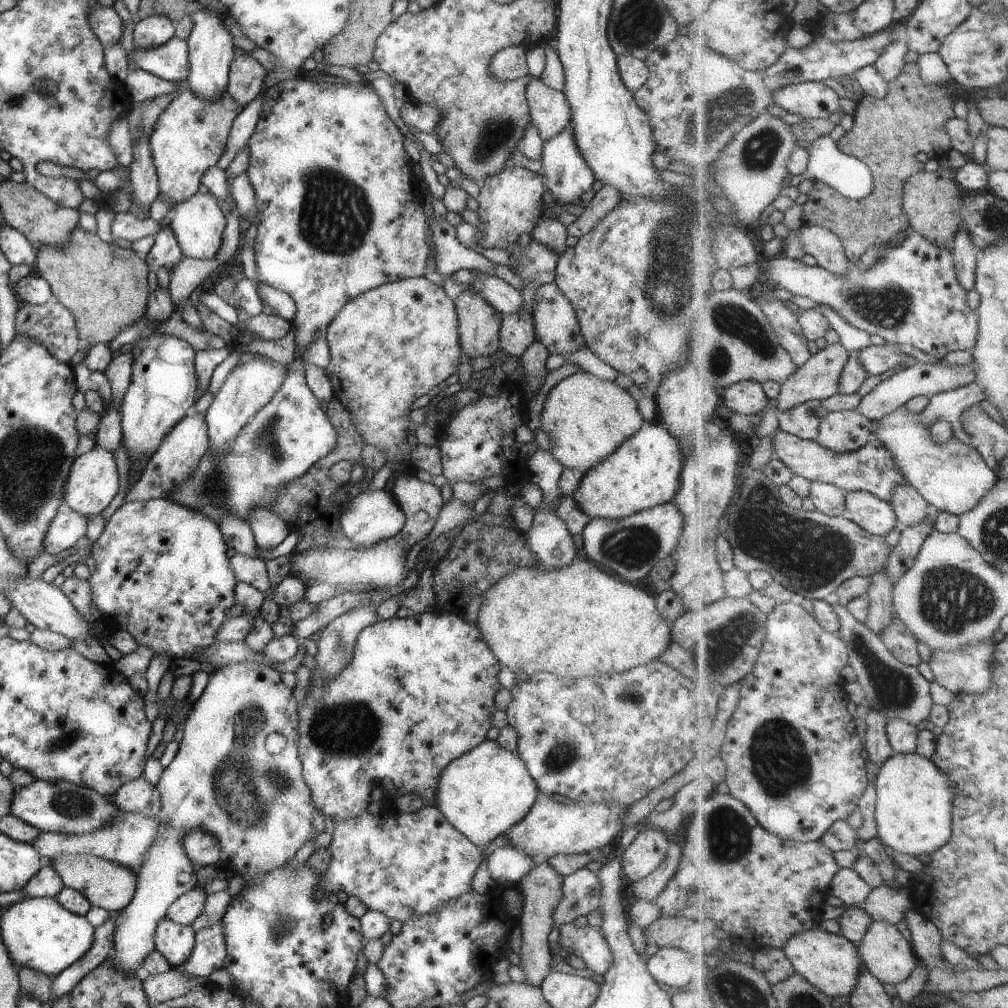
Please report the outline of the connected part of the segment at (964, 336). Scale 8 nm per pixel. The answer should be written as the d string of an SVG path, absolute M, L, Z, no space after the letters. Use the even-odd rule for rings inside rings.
M910 231L903 239L884 249L871 268L861 268L860 261L851 263L845 274L835 274L819 264L807 265L800 259L784 256L766 261L763 278L776 287L790 291L793 295L807 296L818 305L830 306L851 326L869 334L877 334L888 343L909 348L914 346L924 353L941 360L954 350L973 352L980 342L980 316L971 308L968 290L958 279L952 245L942 247L927 240L917 231Z

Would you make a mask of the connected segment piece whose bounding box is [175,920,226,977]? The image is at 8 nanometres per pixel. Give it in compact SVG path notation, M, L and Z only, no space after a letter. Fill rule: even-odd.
M222 921L194 933L194 945L188 959L175 970L194 977L207 977L210 972L222 968L225 958Z

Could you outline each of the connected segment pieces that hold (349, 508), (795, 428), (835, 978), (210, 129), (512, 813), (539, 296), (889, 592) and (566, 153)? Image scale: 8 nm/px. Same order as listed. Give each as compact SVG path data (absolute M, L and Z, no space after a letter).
M385 488L364 489L344 504L339 517L339 524L340 529L355 546L367 548L397 534L401 530L405 519L403 511L398 507L398 503Z
M807 401L778 414L780 430L806 441L816 441L822 420L829 413L822 401Z
M821 928L815 931L803 931L792 936L783 950L797 974L804 976L831 998L839 998L839 996L850 996L858 986L858 976L863 966L858 947L859 944L851 942L842 934L836 935Z
M185 89L165 105L149 135L158 195L177 204L197 193L201 175L221 156L231 122L242 109L226 90L216 101L204 103Z
M486 738L444 766L437 782L432 800L434 807L469 842L480 847L505 834L540 797L535 781L517 754L505 750L496 740Z
M545 283L534 290L533 300L530 302L530 317L533 321L534 340L539 341L548 354L564 354L575 352L584 346L584 338L580 333L572 304L556 287L556 284Z
M886 566L884 570L872 577L871 604L866 625L878 636L882 638L885 629L891 627L894 622L896 609L894 608L894 586L892 579L886 576Z
M569 122L561 132L542 143L540 161L542 168L539 173L544 179L544 189L549 192L555 203L566 206L566 204L571 204L574 200L580 200L581 194L589 190L591 184L593 184L593 173L575 146Z

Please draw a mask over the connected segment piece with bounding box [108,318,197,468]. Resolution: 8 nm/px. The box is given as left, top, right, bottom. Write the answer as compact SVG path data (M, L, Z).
M143 318L124 328L108 342L111 358L127 343L133 343L130 381L123 393L120 414L120 446L125 448L128 460L140 460L143 468L148 458L159 446L164 434L177 424L195 403L196 374L192 346L179 337L157 335L159 323L147 323Z

